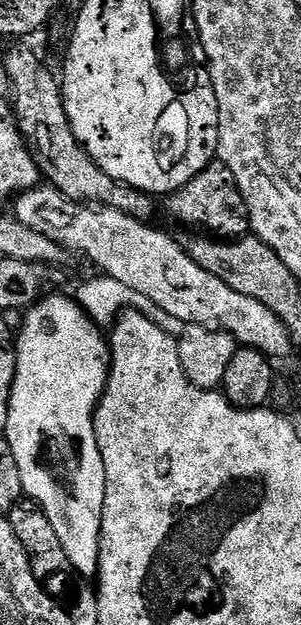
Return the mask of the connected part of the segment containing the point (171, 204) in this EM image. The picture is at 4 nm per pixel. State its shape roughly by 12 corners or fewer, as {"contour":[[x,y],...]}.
{"contour":[[215,164],[165,199],[186,226],[226,240],[245,235],[242,193]]}

